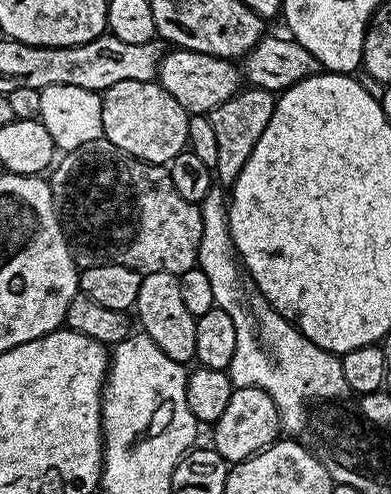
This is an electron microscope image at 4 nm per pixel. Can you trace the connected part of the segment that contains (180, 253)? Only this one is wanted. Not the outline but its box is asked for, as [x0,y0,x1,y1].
[48,137,202,276]

